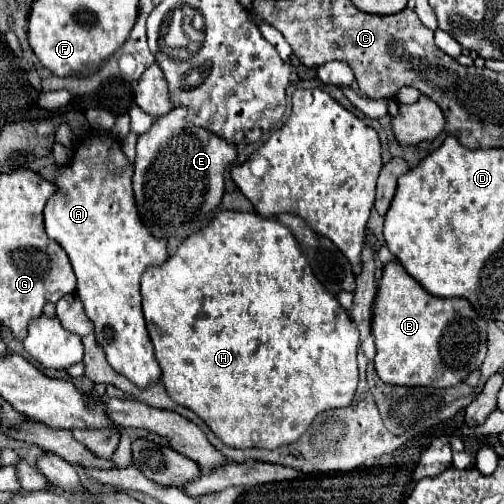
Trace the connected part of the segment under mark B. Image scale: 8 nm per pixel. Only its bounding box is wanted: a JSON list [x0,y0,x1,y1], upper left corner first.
[372,261,486,389]

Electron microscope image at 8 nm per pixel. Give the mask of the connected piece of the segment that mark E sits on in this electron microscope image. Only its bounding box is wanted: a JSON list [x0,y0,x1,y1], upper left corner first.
[134,107,236,239]

